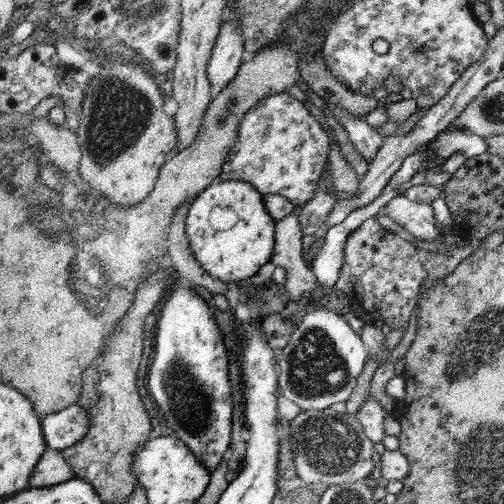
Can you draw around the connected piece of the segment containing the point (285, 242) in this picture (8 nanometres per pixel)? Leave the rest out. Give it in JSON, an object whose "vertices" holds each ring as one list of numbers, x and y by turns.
{"vertices":[[295,210,286,218,276,221,276,248,271,262,275,266,286,269,284,288,292,302,300,301,308,292,318,287,318,280,303,259,302,239,304,234,298,220,299,210]]}

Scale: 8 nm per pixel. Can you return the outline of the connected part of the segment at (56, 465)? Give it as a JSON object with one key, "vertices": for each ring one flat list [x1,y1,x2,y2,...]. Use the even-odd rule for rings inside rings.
{"vertices":[[48,449,46,455,40,460,33,473,31,488,48,488,66,481,72,480,75,470,72,465,63,457,63,454,56,449]]}

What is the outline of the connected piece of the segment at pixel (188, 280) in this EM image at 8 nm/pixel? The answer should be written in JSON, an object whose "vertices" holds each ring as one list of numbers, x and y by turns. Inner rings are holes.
{"vertices":[[187,203,176,212,167,236,166,254,174,272,186,284,202,286,213,296,215,294,225,294,227,292,226,283,222,280,211,277,196,260,189,245,189,238,185,231,185,216,190,208]]}

